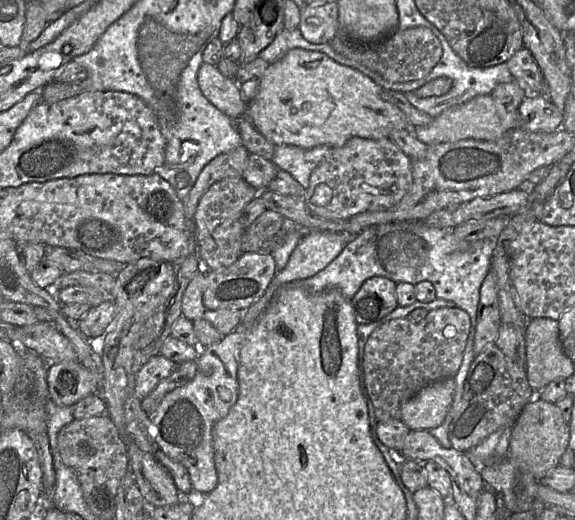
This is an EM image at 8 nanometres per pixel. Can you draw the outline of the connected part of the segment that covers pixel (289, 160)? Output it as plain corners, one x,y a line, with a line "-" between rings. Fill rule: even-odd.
281,145
275,148
271,162
278,170
284,170
306,189
313,170
330,151
326,145
304,149
293,145

